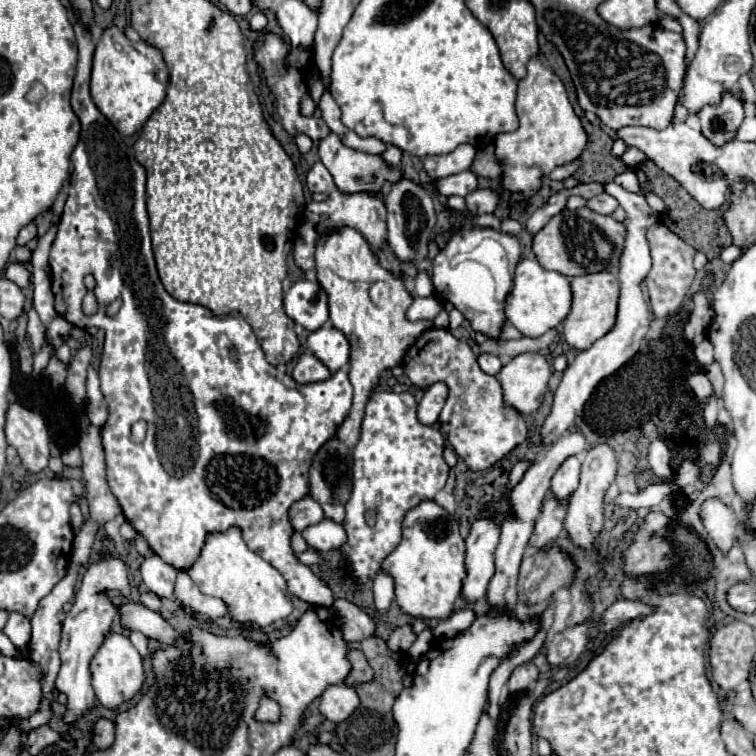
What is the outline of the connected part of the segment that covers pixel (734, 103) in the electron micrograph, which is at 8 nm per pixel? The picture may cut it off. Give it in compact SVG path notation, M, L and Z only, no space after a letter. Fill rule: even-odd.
M724 91L722 101L718 105L706 105L700 109L698 117L704 137L708 137L712 145L720 147L728 141L734 141L738 127L744 121L744 105L732 91ZM714 123L722 123L722 127L714 127Z

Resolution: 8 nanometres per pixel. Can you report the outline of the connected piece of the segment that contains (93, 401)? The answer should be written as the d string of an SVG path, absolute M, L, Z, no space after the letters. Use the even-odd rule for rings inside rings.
M90 367L88 369L88 381L86 381L88 393L86 393L86 403L88 403L88 419L92 425L102 427L108 419L108 405L106 399L100 391L100 381L98 381L98 373Z

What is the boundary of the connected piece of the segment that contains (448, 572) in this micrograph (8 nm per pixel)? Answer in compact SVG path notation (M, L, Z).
M422 501L406 513L402 541L384 559L382 569L394 577L396 601L404 613L418 619L450 617L454 601L462 595L462 581L466 577L464 539L460 537L458 521L436 501Z

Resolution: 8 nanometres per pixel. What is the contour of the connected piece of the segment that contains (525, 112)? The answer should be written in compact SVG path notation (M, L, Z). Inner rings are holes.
M536 55L528 61L528 75L518 81L516 113L520 127L514 133L500 133L494 141L496 159L504 165L502 183L512 193L512 199L526 201L540 189L540 177L558 165L574 161L586 147L586 133L576 117L564 83Z

